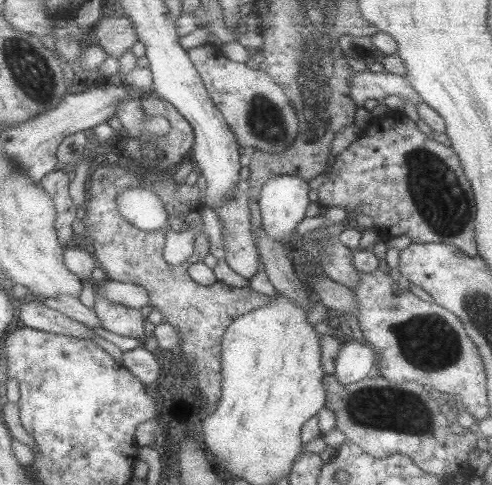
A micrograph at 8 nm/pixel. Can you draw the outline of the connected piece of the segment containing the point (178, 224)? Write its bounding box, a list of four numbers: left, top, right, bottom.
[84,133,271,408]

